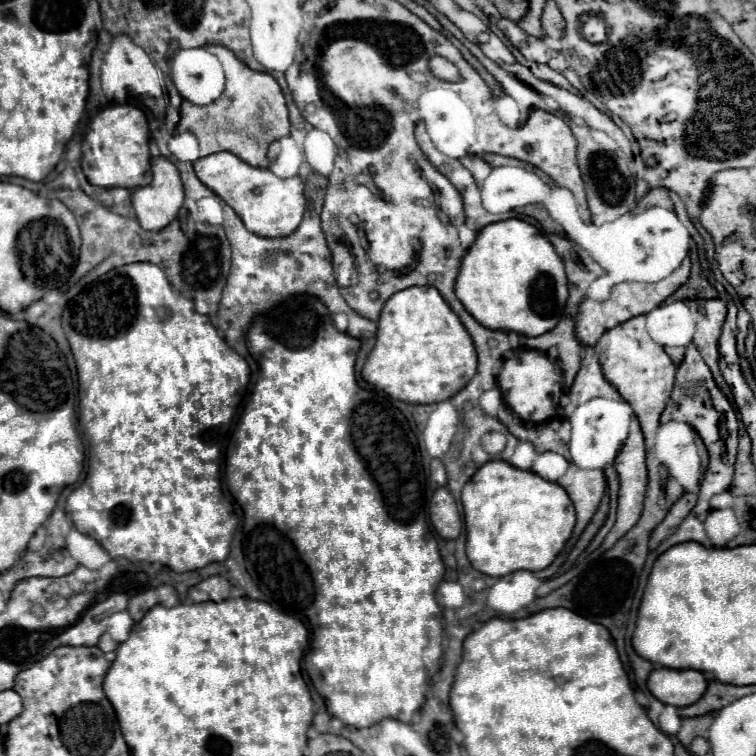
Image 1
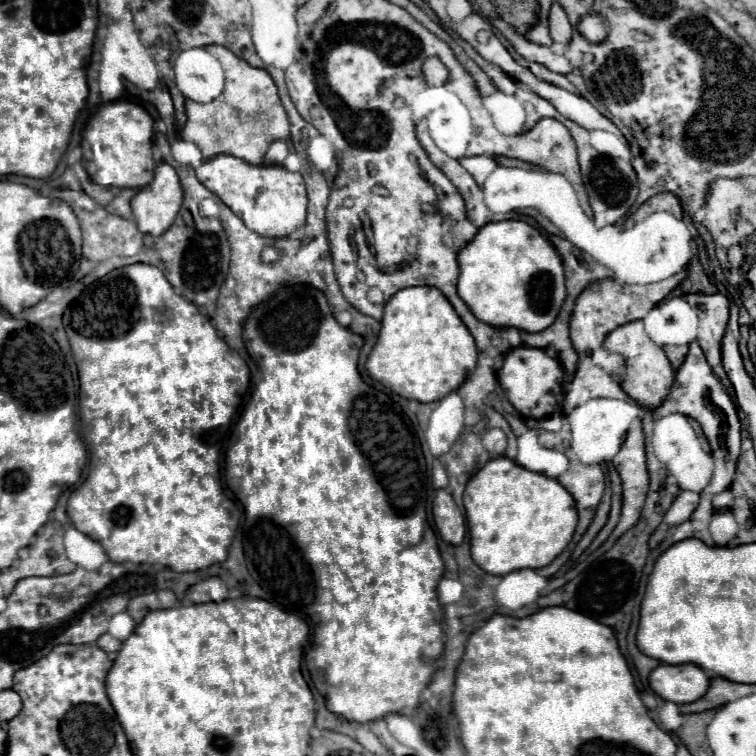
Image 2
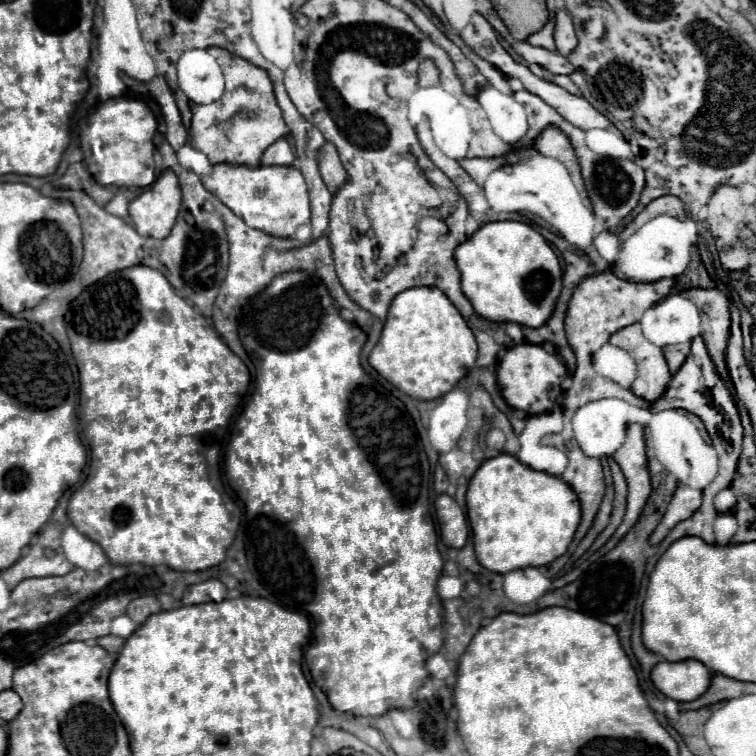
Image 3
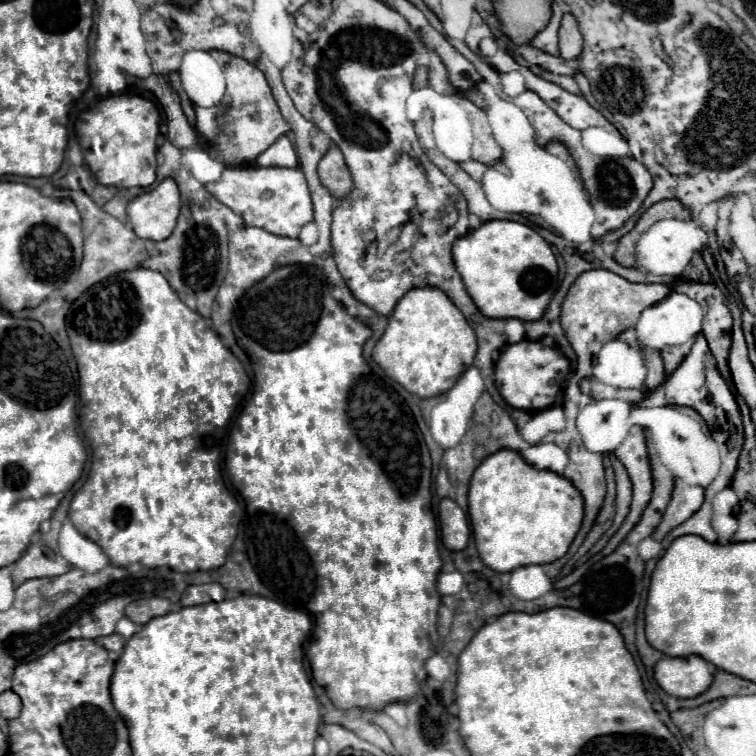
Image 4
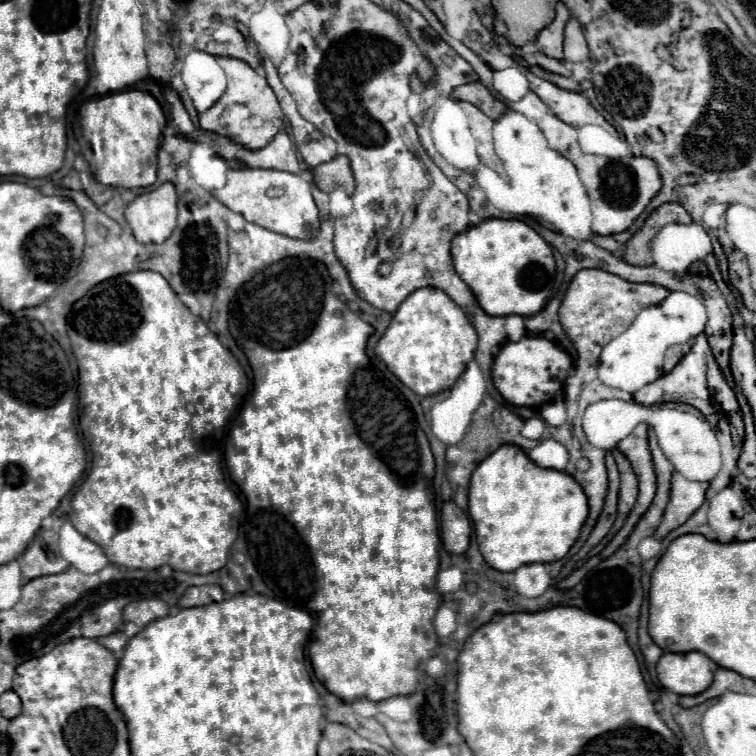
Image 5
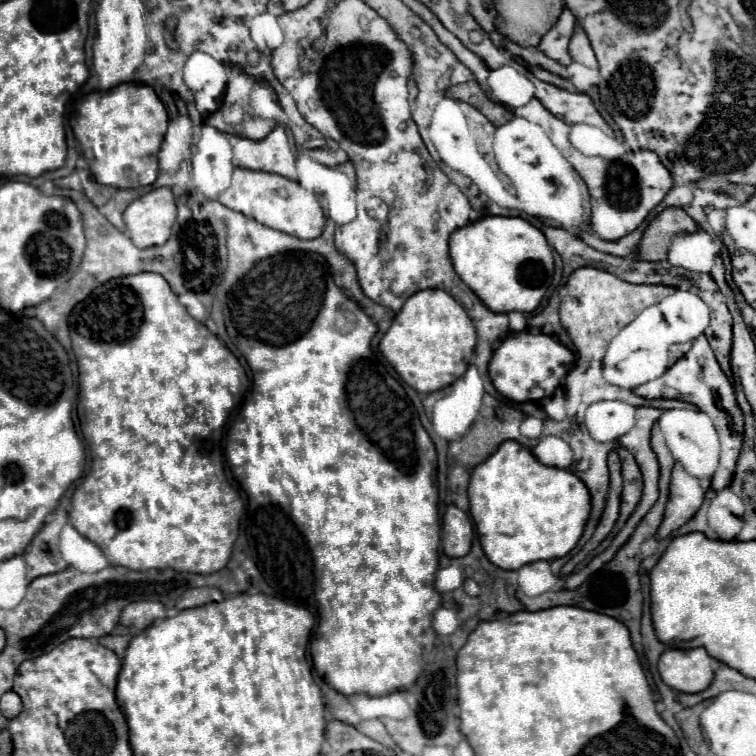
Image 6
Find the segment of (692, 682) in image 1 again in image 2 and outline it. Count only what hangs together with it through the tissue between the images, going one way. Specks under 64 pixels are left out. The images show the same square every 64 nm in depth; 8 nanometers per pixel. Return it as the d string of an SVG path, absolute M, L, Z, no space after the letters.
M660 664L650 672L650 688L664 700L674 704L696 702L708 690L708 676L694 664L670 666Z

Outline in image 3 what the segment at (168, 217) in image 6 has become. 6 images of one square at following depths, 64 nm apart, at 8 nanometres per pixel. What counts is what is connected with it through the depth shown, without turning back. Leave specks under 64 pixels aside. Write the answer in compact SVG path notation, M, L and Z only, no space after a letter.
M162 170L156 182L130 202L130 218L142 236L166 238L176 222L182 192L176 174Z

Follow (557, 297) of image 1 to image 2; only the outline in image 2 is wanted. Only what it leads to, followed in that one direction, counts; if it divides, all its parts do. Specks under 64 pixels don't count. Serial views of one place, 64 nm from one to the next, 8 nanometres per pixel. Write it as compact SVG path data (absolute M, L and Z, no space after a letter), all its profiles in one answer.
M522 220L490 222L458 254L458 292L470 312L494 328L542 332L558 316L566 298L564 268L554 246Z

